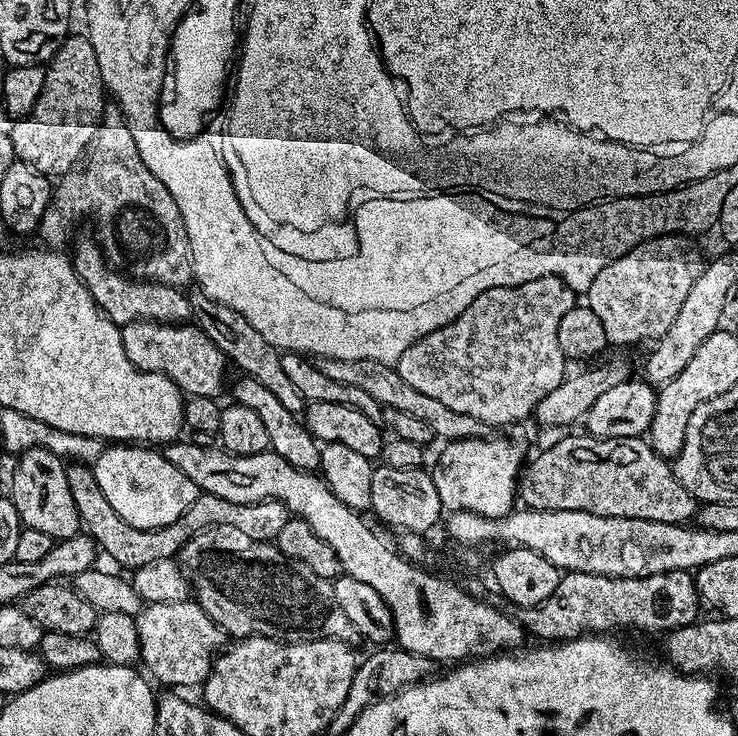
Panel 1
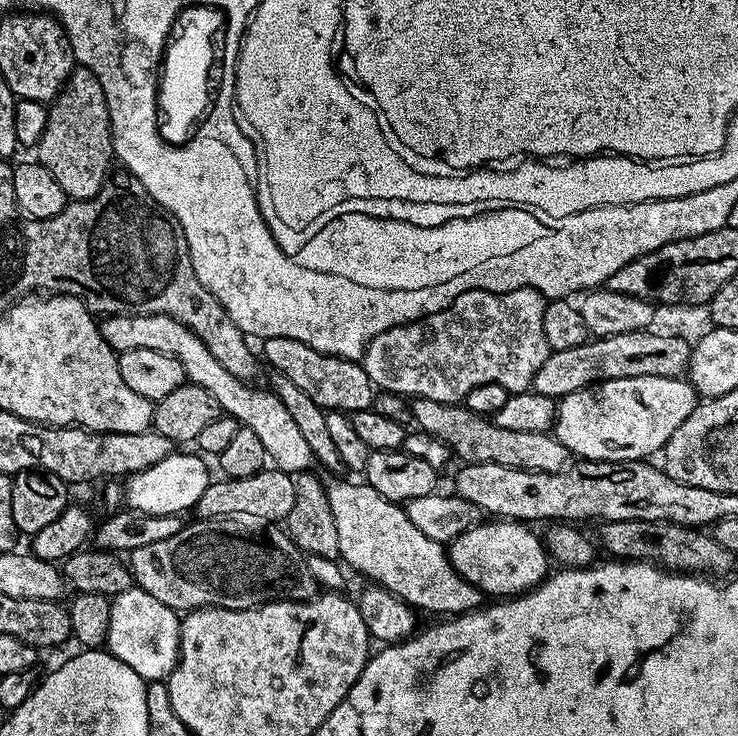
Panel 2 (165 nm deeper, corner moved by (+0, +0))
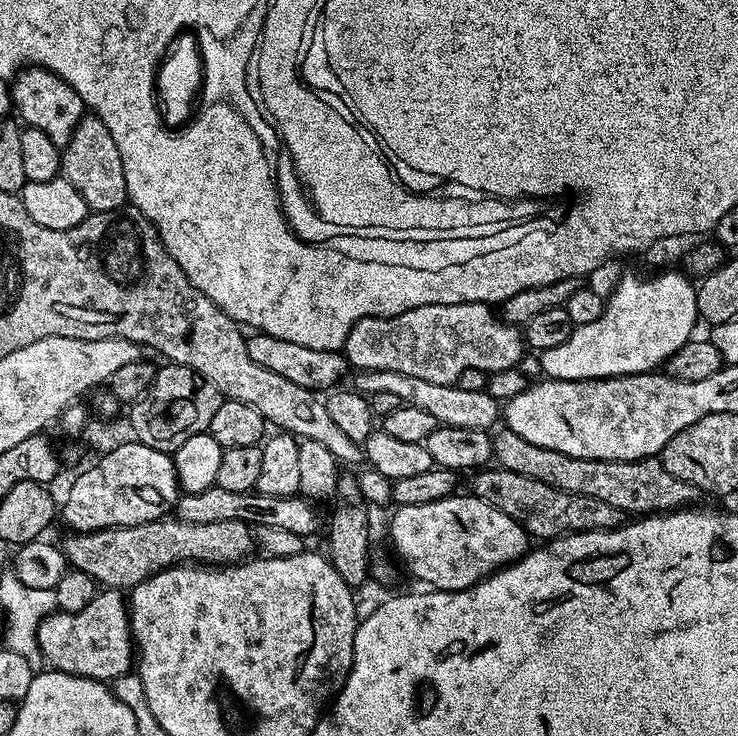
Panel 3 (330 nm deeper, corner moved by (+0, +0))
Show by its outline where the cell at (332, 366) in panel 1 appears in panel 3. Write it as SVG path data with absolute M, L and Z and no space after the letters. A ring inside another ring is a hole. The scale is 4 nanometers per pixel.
M501 430L492 436L492 454L495 463L514 474L526 474L526 478L534 478L538 482L546 482L546 486L554 486L558 490L566 490L570 494L586 494L586 498L599 498L601 502L610 502L610 506L618 506L625 514L659 514L675 512L681 508L696 506L701 503L702 493L698 486L690 486L690 482L682 482L682 478L674 478L670 470L658 458L647 460L587 460L574 458L570 454L562 454L558 450L546 450L546 446L534 446L534 442L526 442L518 434Z

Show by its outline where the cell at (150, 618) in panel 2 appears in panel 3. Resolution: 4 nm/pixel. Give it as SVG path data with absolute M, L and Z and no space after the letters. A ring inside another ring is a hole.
M116 590L97 591L90 606L82 606L77 612L49 611L36 626L36 637L45 665L57 672L111 682L129 672L134 664L128 605L125 597Z

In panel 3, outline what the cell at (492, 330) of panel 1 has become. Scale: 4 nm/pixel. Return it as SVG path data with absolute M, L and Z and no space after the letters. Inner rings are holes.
M478 302L461 304L435 304L418 306L397 316L367 316L352 327L343 346L344 359L356 370L390 370L394 374L411 374L414 378L426 378L426 382L456 384L466 370L482 370L486 374L517 367L526 354L521 329L507 324L494 313L493 305Z

